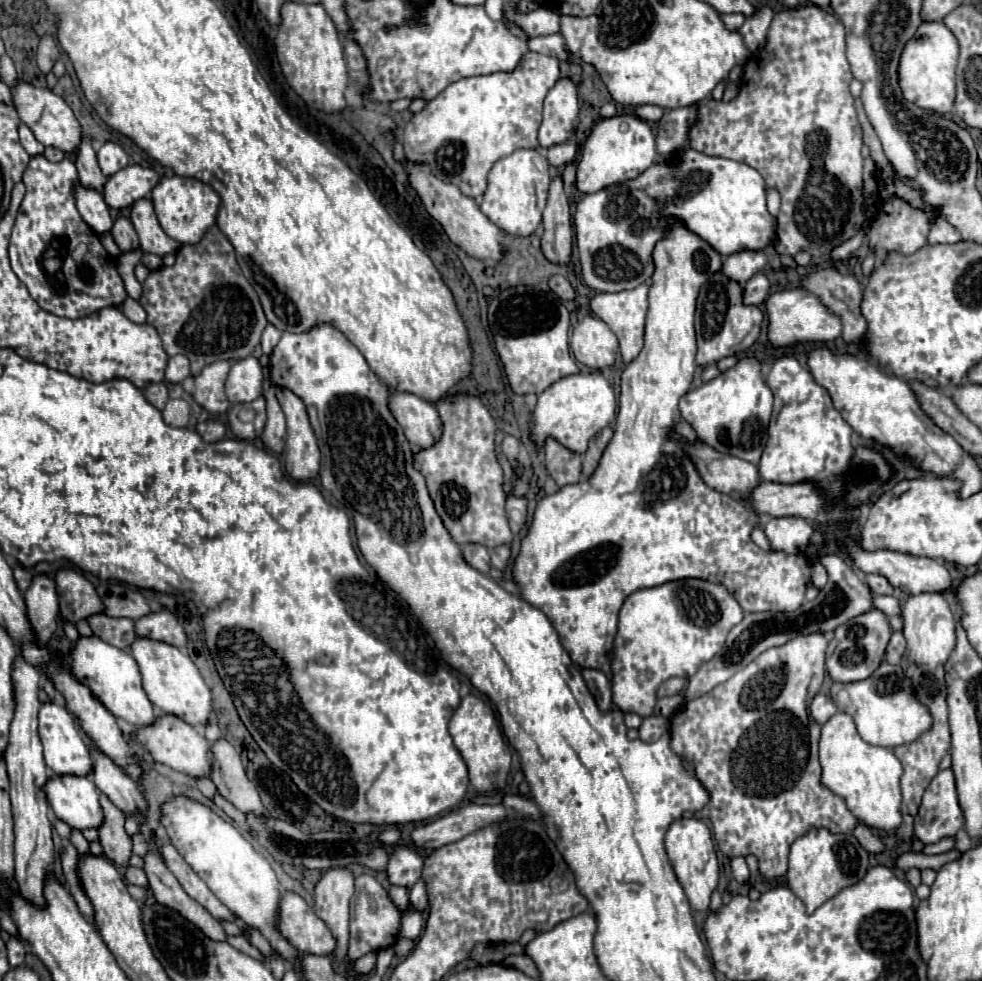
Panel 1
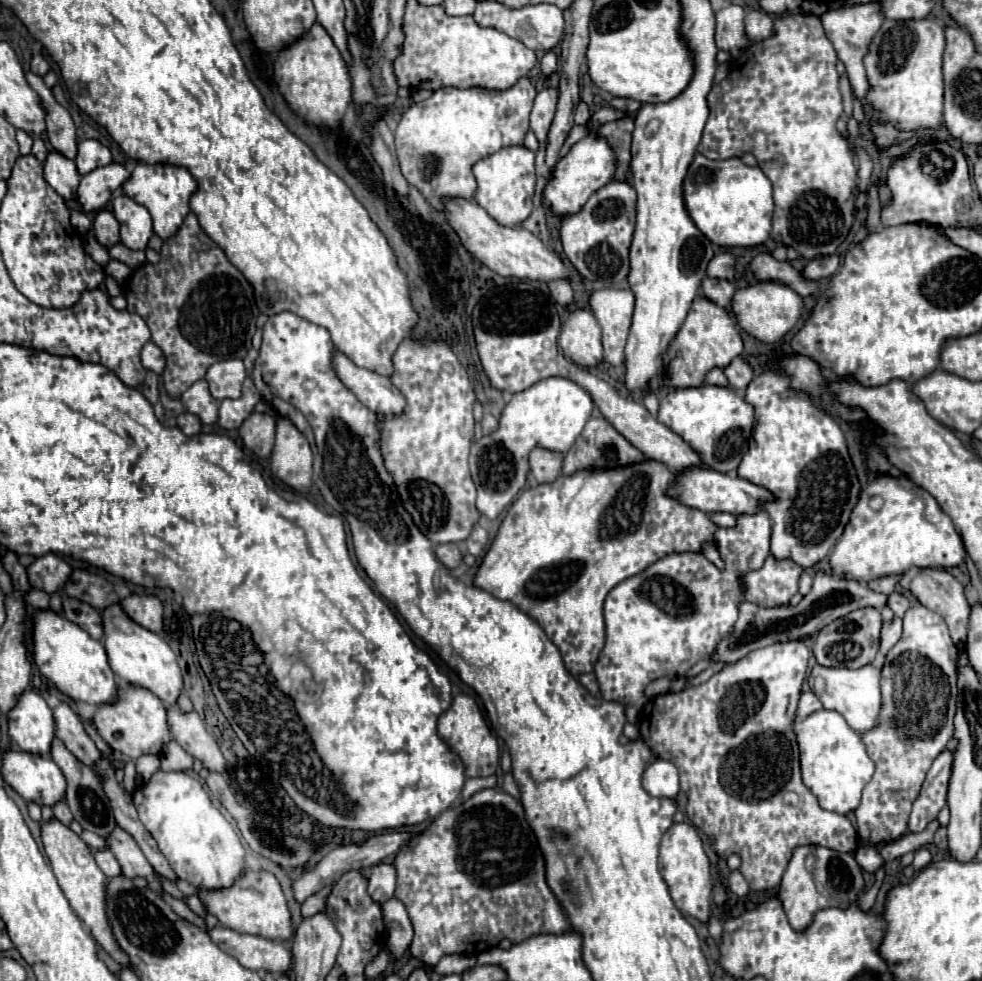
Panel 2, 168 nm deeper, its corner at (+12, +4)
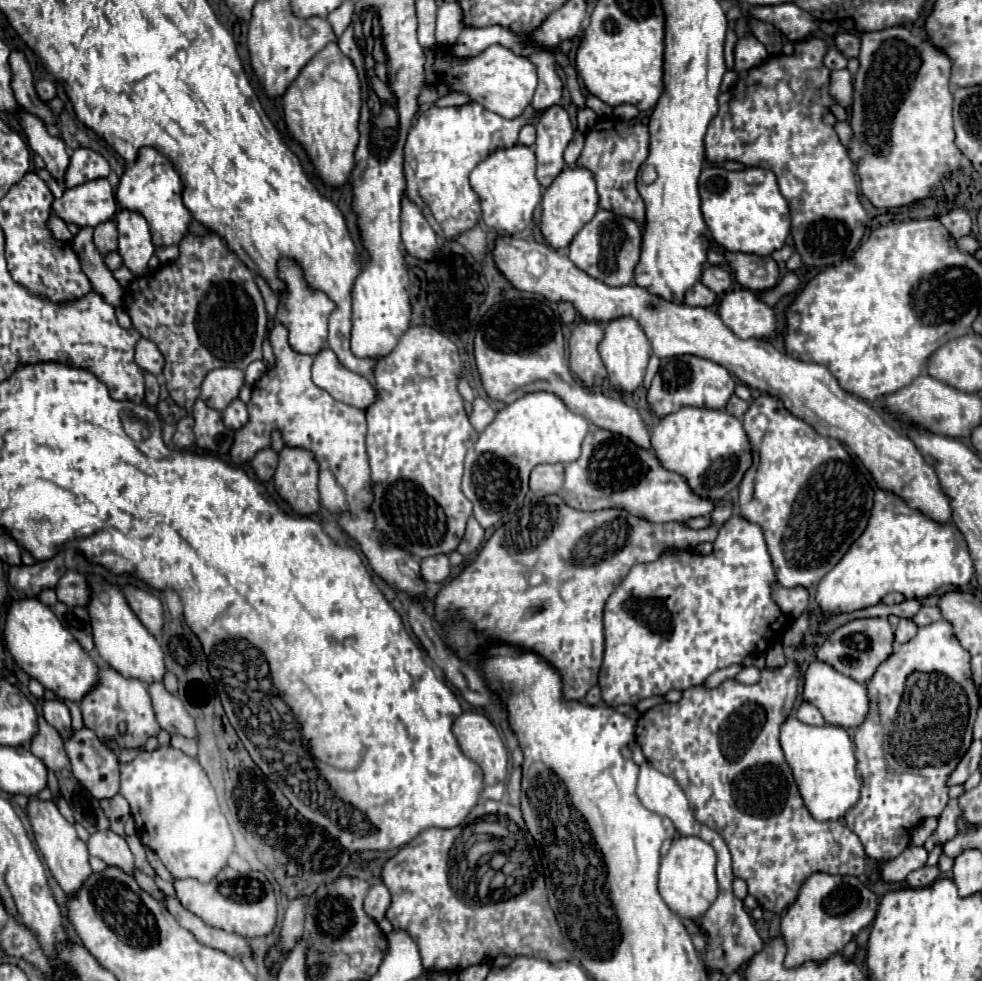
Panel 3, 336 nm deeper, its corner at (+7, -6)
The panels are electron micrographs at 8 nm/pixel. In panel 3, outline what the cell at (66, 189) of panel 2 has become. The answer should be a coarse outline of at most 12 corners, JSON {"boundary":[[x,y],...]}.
{"boundary":[[24,107],[16,119],[30,149],[62,183],[70,155],[60,137],[48,135],[44,121]]}

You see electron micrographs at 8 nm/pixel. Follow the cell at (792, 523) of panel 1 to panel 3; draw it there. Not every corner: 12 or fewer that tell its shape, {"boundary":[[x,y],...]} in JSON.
{"boundary":[[762,529],[634,565],[604,605],[604,703],[702,685],[790,619]]}

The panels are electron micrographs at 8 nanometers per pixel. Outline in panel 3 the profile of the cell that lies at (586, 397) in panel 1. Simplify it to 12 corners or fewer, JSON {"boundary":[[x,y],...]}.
{"boundary":[[554,393],[500,409],[466,453],[486,529],[540,463],[576,461],[588,421]]}

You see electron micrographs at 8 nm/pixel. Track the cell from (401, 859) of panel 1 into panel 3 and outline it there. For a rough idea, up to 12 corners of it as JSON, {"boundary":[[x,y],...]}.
{"boundary":[[384,883],[372,885],[364,909],[374,921],[382,921],[390,905]]}

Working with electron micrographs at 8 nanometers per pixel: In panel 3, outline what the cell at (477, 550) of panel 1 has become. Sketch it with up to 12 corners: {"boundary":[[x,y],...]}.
{"boundary":[[446,555],[420,559],[420,577],[426,583],[446,581]]}

